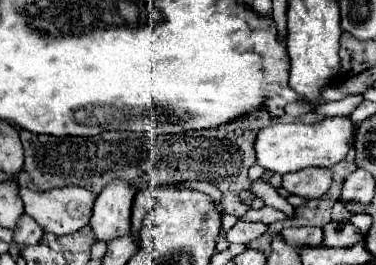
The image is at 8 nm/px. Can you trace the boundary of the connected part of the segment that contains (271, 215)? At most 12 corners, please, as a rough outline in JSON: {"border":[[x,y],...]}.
{"border":[[274,207],[250,209],[242,221],[274,223],[288,219]]}

